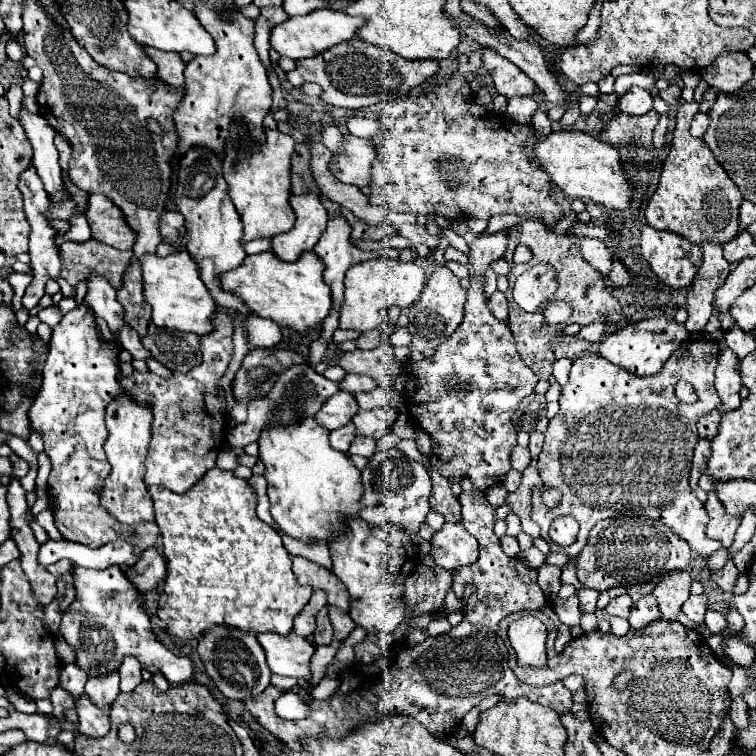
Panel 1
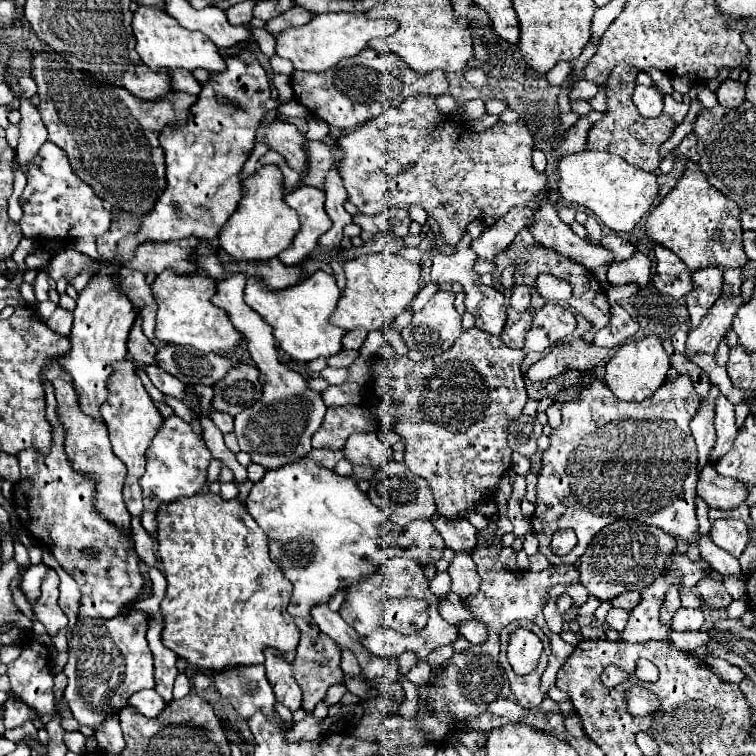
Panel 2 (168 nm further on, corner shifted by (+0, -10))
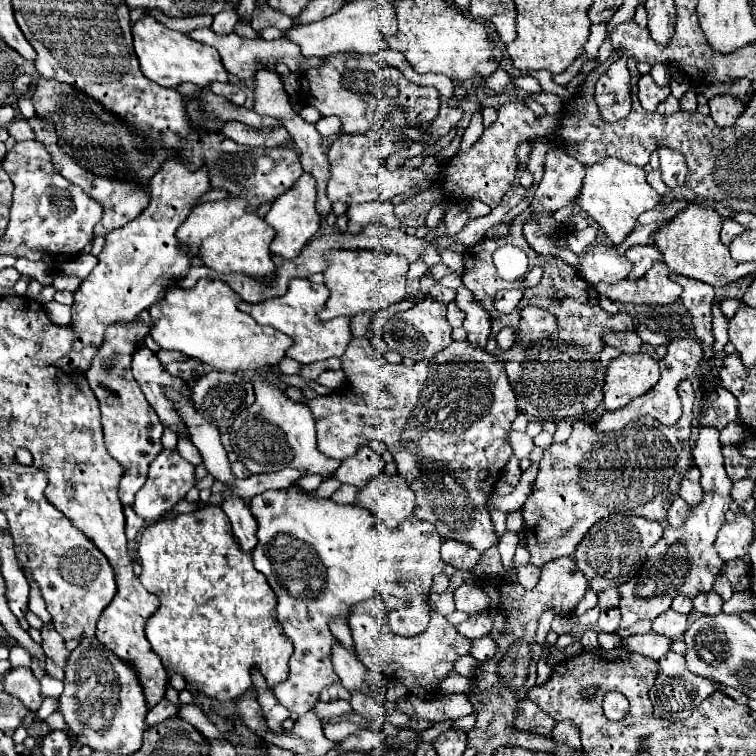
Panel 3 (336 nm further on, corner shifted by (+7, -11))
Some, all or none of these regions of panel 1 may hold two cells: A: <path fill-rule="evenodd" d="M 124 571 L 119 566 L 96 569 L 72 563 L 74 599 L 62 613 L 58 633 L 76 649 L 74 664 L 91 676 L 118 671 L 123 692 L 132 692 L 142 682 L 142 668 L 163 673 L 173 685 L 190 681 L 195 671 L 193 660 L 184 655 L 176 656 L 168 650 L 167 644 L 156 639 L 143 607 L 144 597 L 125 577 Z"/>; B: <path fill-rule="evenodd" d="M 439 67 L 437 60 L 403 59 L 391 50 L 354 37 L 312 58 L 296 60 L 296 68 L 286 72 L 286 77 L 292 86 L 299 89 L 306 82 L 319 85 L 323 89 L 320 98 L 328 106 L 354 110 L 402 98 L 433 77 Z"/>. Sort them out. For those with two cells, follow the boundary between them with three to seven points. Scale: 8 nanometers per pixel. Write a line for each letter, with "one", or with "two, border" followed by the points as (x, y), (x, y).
A: two, border (143, 667), (132, 654), (126, 654), (121, 659), (118, 670)
B: one

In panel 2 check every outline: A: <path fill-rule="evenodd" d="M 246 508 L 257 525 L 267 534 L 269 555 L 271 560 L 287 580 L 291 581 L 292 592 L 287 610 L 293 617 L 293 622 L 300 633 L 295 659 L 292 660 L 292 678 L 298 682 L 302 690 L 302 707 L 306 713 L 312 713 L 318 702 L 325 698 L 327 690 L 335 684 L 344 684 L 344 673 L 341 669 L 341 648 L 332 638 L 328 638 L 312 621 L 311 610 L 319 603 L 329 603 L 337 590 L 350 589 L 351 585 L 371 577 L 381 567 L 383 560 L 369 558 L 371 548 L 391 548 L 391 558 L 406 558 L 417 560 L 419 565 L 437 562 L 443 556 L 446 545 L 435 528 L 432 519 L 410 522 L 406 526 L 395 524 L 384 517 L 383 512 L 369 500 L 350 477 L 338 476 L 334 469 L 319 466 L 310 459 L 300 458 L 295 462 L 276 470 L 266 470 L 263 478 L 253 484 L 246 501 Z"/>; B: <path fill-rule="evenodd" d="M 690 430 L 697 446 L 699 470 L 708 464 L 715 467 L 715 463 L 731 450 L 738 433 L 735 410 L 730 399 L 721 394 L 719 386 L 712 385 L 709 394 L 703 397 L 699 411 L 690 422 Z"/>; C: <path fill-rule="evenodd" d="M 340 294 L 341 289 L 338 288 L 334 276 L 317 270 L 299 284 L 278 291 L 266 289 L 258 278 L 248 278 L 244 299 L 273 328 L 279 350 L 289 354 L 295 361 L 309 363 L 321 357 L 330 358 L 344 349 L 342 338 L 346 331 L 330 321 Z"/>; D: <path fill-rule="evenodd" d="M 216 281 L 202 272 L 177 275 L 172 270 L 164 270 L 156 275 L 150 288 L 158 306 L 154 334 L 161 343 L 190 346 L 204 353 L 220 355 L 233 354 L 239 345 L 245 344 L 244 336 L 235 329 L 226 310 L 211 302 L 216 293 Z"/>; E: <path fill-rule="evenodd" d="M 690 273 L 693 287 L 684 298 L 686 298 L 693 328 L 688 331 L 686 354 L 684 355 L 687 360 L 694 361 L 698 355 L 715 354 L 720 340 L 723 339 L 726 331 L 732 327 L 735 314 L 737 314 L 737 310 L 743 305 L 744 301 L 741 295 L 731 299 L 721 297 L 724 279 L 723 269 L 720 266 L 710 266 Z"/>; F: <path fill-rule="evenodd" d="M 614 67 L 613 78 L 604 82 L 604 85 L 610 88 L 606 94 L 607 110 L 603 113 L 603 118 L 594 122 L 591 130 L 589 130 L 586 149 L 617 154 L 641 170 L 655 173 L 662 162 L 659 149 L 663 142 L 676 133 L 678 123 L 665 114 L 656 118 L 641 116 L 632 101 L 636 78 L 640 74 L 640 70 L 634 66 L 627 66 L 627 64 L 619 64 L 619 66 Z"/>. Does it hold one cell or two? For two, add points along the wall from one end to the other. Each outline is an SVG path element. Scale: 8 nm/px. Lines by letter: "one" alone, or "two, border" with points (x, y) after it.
A: one
B: two, border (721, 394), (715, 399), (713, 417), (715, 438), (708, 457), (709, 463)
C: one
D: one
E: two, border (720, 297), (714, 302), (709, 313), (693, 328)
F: one

